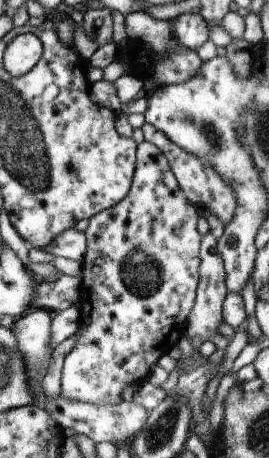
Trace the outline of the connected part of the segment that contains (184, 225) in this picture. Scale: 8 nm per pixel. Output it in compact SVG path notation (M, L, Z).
M145 140L139 143L136 148L136 166L127 196L119 204L98 212L88 220L89 224L84 230L87 240L86 251L81 260L82 287L80 290L80 303L78 304L80 307L79 330L75 332L76 342L74 347L64 360L60 395L61 398L67 398L67 400L75 399L77 402L87 402L87 404L97 404L97 406L115 406L115 404L123 402L124 389L137 387L147 382L147 378L149 378L152 368L157 364L157 360L163 354L168 354L173 346L177 346L180 338L185 334L186 322L193 308L197 285L199 284L201 264L199 253L202 236L197 231L197 222L199 222L197 207L185 198L165 155L157 146Z

